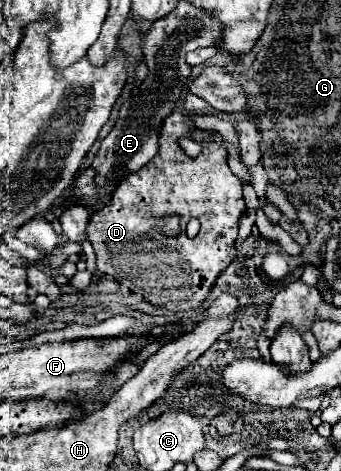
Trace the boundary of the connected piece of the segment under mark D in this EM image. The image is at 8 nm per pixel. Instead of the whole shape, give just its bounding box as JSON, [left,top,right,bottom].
[87,114,245,310]

